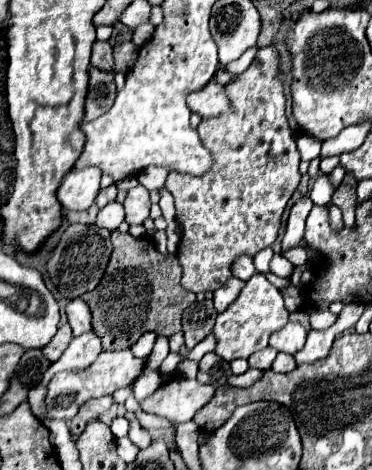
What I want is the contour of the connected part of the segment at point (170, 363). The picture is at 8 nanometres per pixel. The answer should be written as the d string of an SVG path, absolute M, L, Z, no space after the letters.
M170 353L170 355L162 361L162 365L160 365L160 373L162 373L162 375L172 375L172 373L174 373L174 369L178 367L178 363L180 363L182 359L184 359L182 355Z

